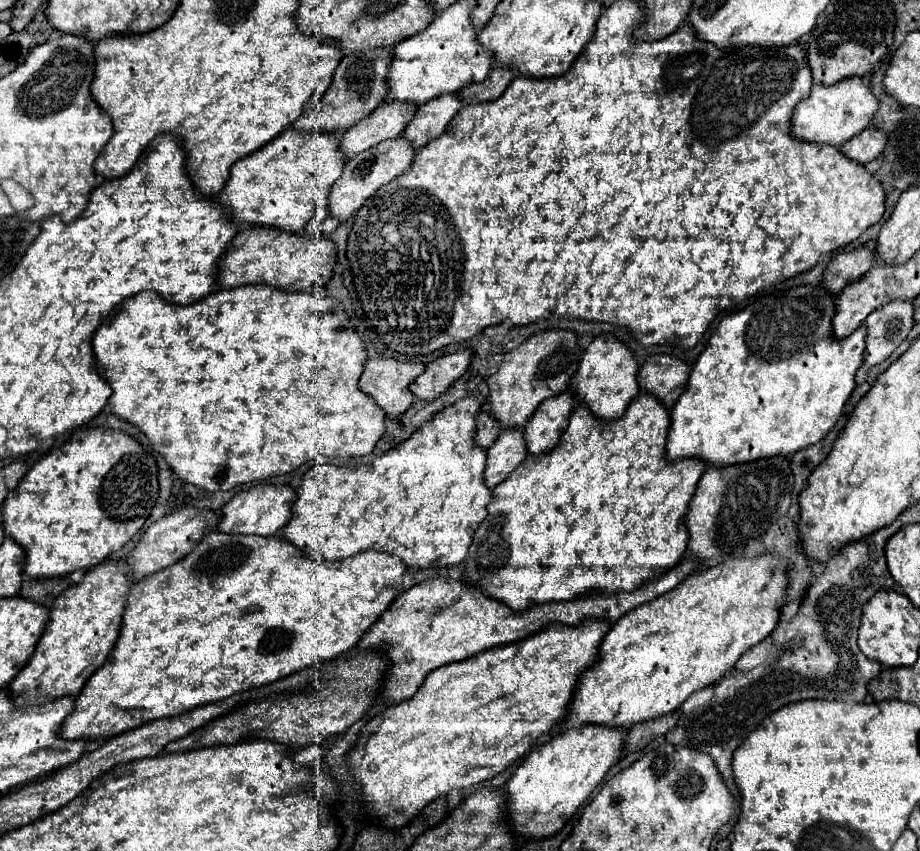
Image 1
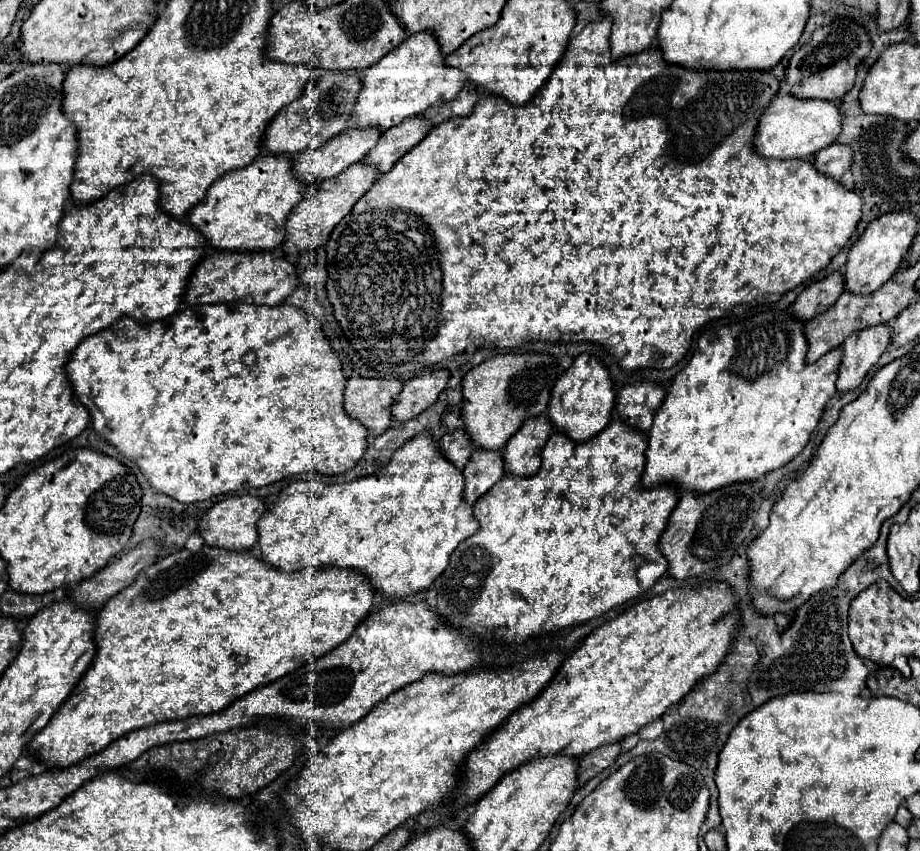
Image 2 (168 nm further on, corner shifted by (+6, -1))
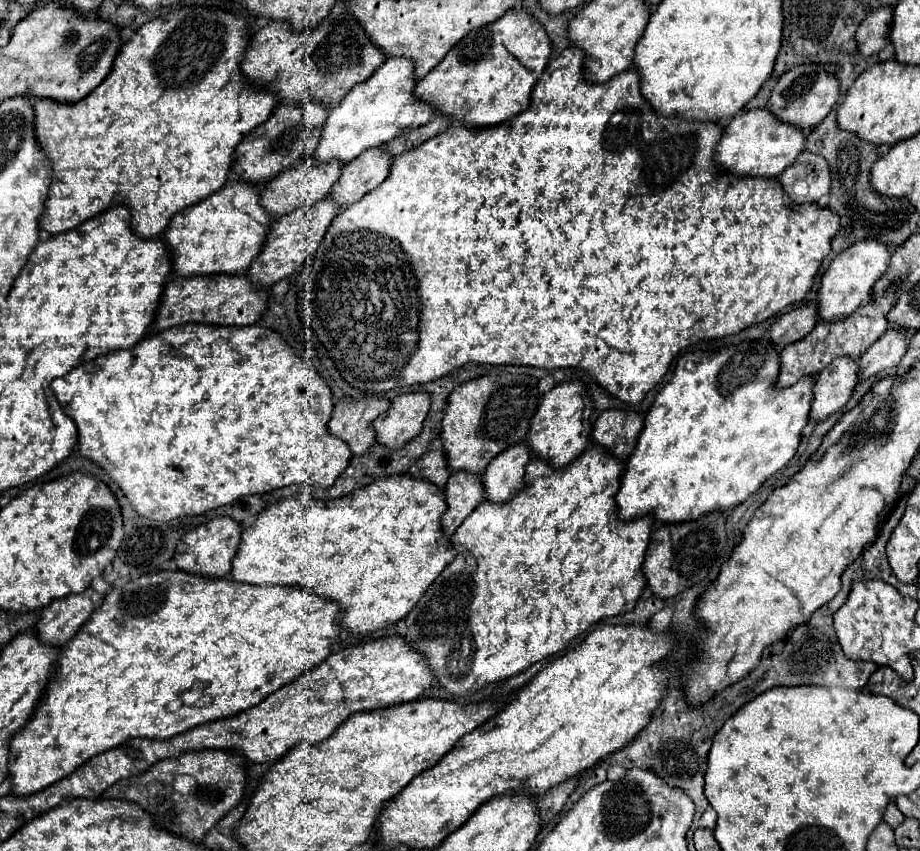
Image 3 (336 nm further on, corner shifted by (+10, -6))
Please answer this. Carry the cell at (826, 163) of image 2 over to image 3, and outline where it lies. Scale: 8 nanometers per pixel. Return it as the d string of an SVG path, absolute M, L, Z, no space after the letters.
M803 152L797 162L779 176L779 182L795 204L817 202L831 188L829 164L813 152Z

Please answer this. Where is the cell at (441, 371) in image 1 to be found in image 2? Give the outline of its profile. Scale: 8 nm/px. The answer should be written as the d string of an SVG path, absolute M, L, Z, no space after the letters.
M443 369L405 381L403 391L397 395L397 399L391 405L393 419L405 423L423 413L425 409L429 409L437 401L439 393L445 389L447 381L449 381L449 371Z

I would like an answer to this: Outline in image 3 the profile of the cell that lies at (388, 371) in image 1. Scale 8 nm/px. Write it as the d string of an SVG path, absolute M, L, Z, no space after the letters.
M343 396L333 408L329 432L349 442L351 452L355 456L361 456L377 442L371 422L389 406L389 400L377 396L363 396L359 400L353 396Z

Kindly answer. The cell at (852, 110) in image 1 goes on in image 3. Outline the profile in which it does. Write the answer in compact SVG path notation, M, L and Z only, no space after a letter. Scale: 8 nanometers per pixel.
M769 108L747 110L745 114L733 116L725 128L725 136L717 144L717 164L727 172L741 176L779 176L805 150L807 136L809 130L801 130L799 126L773 118Z

